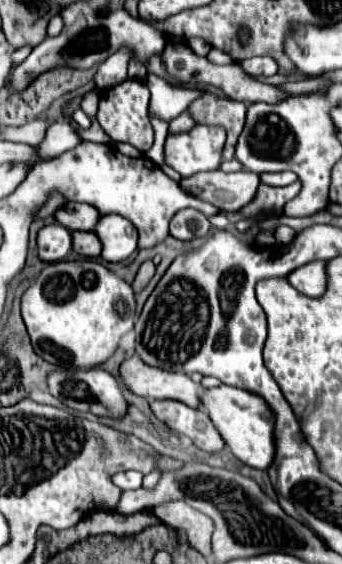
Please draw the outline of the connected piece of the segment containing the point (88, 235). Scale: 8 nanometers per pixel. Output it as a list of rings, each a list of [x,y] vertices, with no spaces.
[[[73,232],[73,250],[79,256],[97,258],[101,256],[101,242],[95,232]]]

